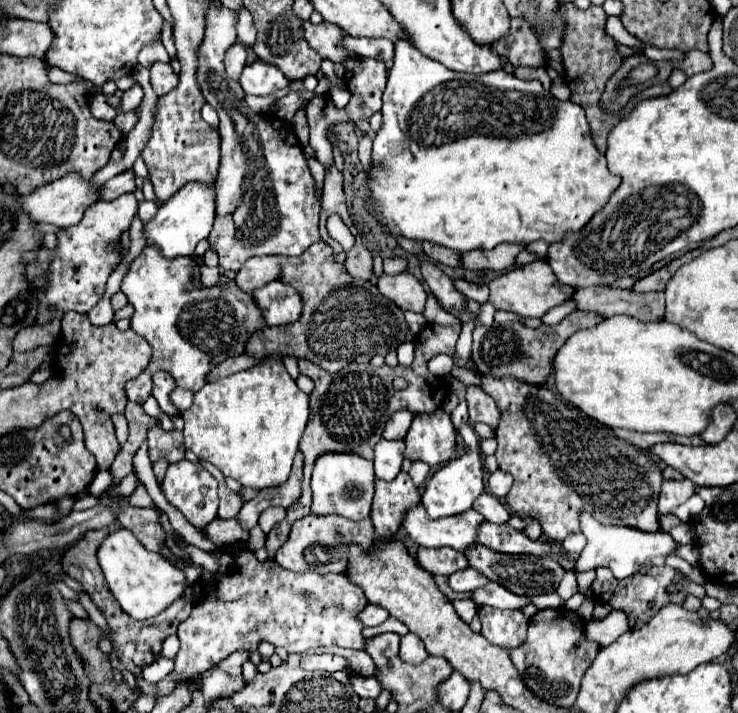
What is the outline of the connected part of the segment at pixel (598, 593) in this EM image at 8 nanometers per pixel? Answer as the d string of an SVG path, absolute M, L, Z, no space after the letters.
M597 567L595 569L597 577L593 581L593 595L597 601L611 601L613 599L613 609L623 609L629 615L629 623L631 627L639 627L639 625L647 625L651 621L651 617L657 615L657 611L667 605L667 603L679 603L683 609L687 611L697 611L701 607L701 601L693 595L687 595L683 591L679 593L667 593L667 587L675 581L681 581L681 573L671 569L671 567L653 567L649 573L639 573L633 577L627 577L623 581L615 579L613 573L609 573L609 569L605 567Z

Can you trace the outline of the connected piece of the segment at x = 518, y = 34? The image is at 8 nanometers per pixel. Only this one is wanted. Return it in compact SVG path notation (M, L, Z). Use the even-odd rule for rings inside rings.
M511 19L509 37L497 41L493 49L499 55L505 55L513 63L513 67L519 67L519 65L537 67L545 63L541 55L541 47L537 43L535 29L529 23L525 23L525 19Z

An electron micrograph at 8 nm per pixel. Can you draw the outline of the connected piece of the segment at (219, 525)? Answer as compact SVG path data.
M213 519L205 529L203 529L205 537L211 539L217 547L223 547L223 545L235 545L235 543L247 543L249 539L249 533L245 533L235 519Z

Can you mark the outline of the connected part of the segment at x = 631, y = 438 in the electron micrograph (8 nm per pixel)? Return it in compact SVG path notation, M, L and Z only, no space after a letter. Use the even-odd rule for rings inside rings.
M613 429L613 433L619 437L619 439L625 439L629 441L631 445L635 445L637 449L641 451L647 451L651 445L655 443L663 443L663 441L673 441L673 443L703 443L699 435L693 435L693 437L683 437L683 435L671 435L671 433L637 433L637 431L625 431L625 429Z

